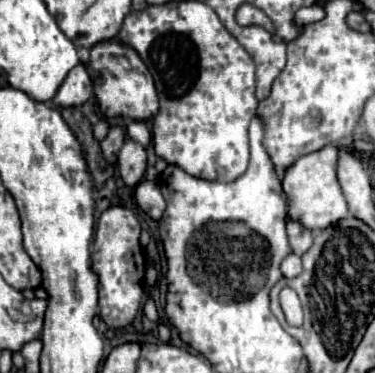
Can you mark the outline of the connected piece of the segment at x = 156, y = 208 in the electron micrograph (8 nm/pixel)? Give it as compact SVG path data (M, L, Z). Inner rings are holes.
M143 181L137 185L135 189L135 199L137 205L153 219L153 221L161 221L163 211L165 211L165 199L161 195L161 191L157 189L157 185L153 181Z

